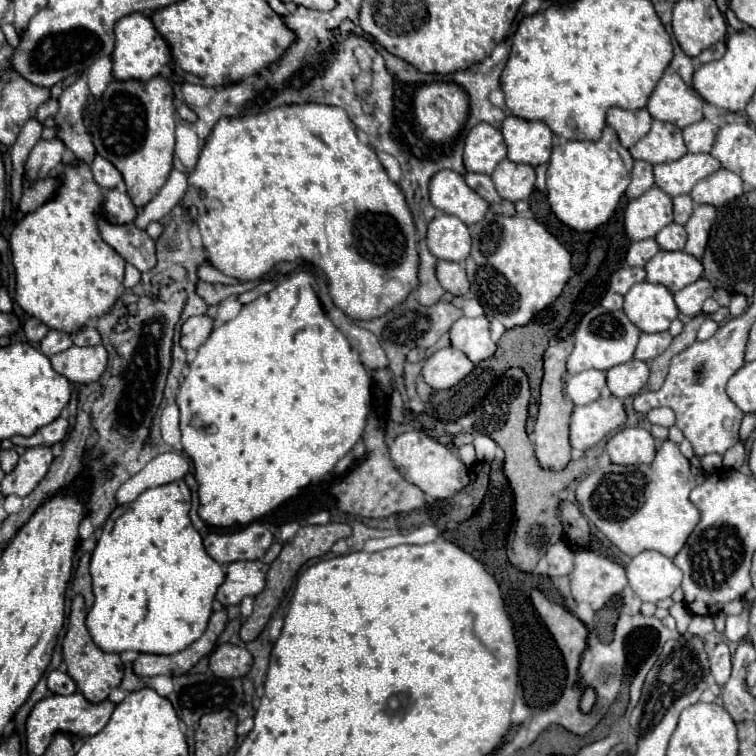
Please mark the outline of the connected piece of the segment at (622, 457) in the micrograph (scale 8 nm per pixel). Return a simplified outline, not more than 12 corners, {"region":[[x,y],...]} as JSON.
{"region":[[644,428],[606,442],[614,464],[650,464],[656,442]]}

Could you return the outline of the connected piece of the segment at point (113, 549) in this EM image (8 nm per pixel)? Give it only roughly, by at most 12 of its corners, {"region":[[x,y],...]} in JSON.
{"region":[[184,480],[142,492],[90,560],[104,652],[176,654],[222,566]]}

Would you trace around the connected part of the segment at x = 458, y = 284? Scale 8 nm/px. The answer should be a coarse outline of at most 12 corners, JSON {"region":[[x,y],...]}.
{"region":[[440,260],[436,276],[440,286],[464,296],[470,288],[460,262]]}

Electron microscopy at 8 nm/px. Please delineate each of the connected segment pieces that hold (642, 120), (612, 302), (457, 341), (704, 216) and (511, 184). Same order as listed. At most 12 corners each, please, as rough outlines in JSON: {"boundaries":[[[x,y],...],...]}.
{"boundaries":[[[610,108],[606,120],[624,148],[646,136],[652,116]],[[616,292],[602,298],[602,306],[608,310],[620,310],[624,298]],[[460,318],[450,328],[452,348],[474,364],[496,344],[488,318]],[[696,204],[684,224],[684,250],[702,258],[716,218],[714,206]],[[502,160],[492,180],[502,200],[532,194],[536,174],[530,164]]]}

